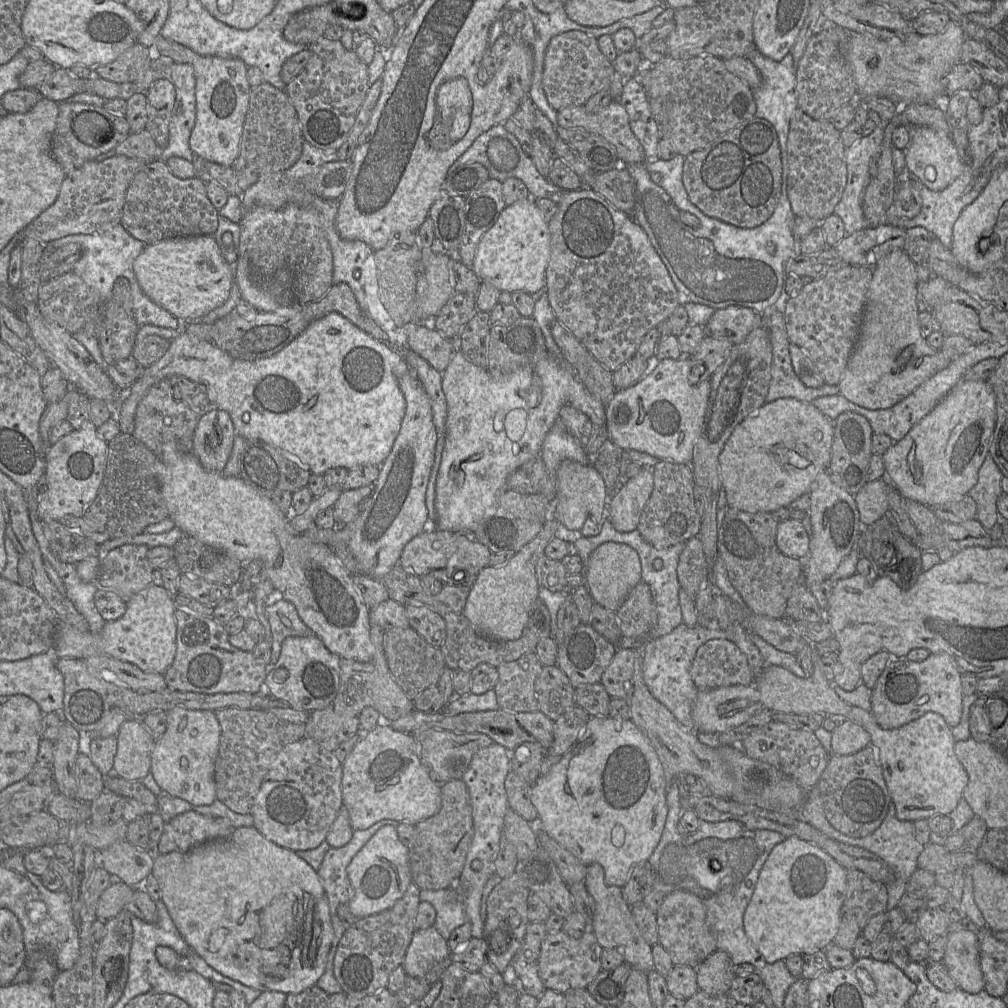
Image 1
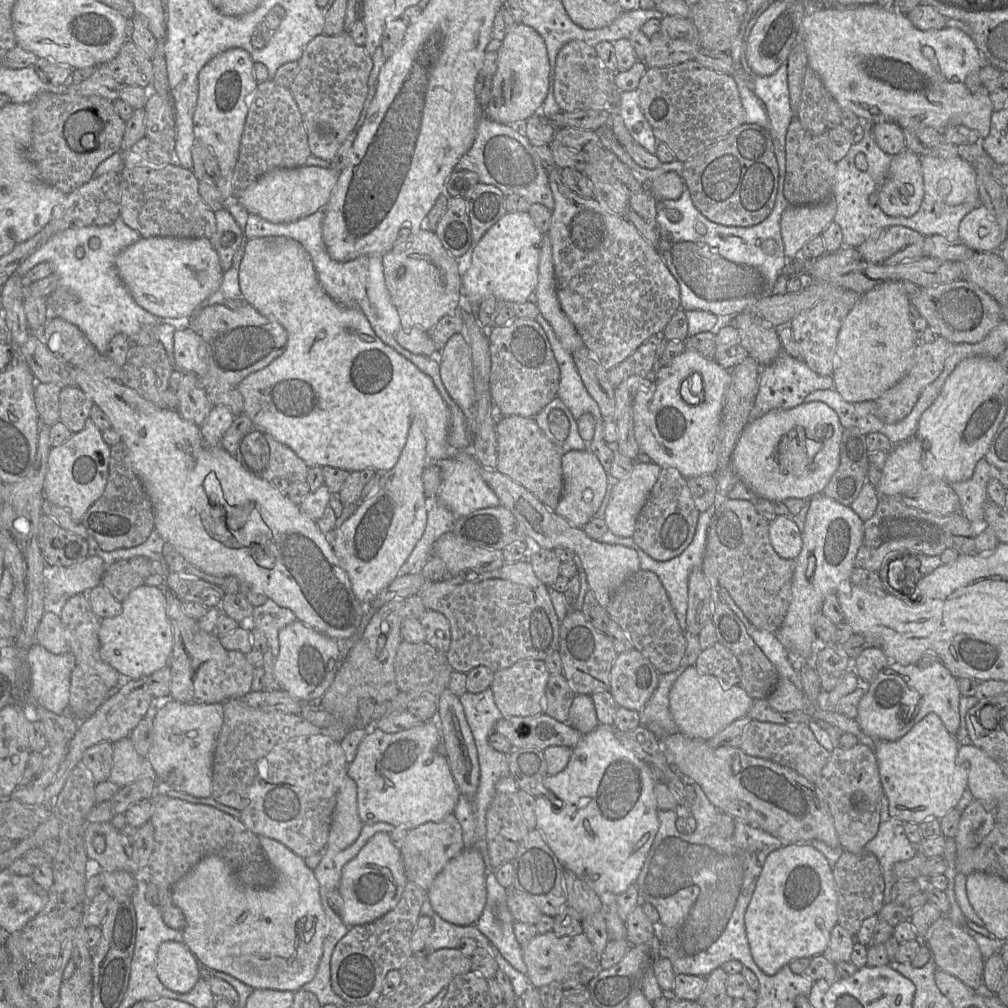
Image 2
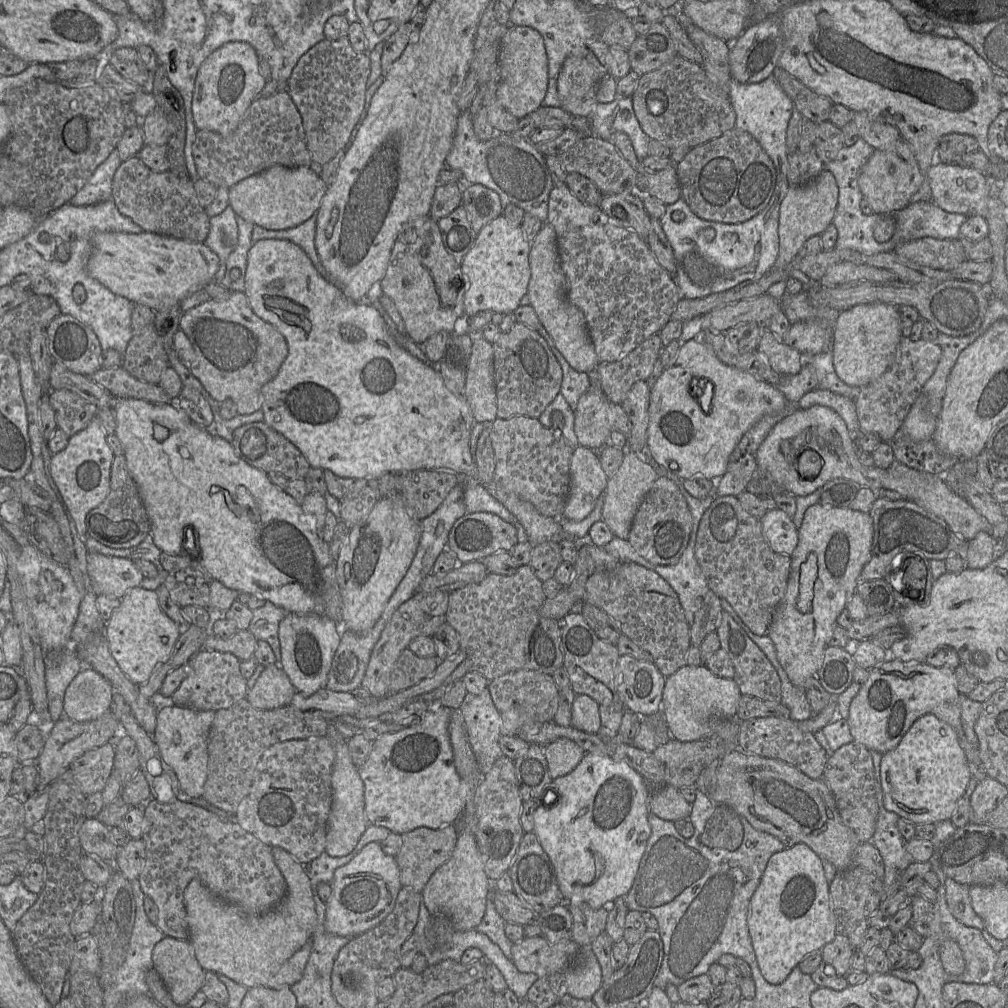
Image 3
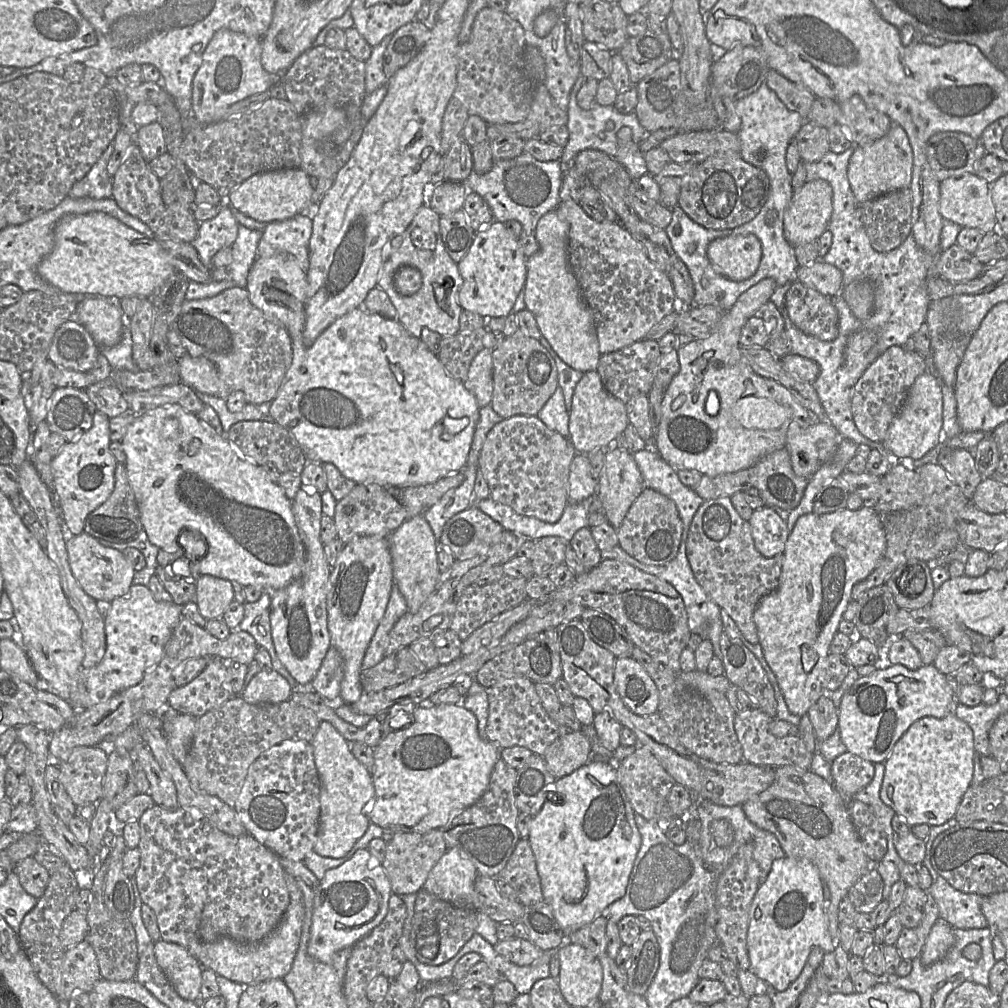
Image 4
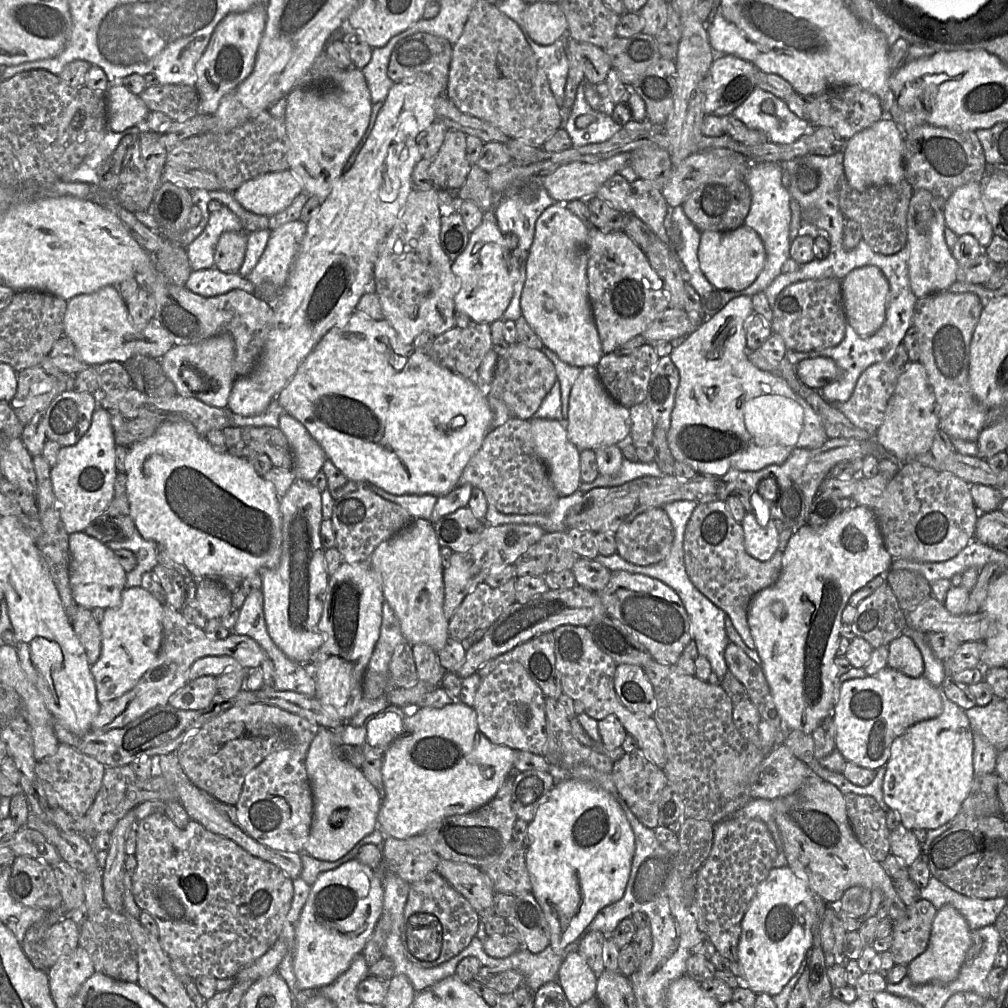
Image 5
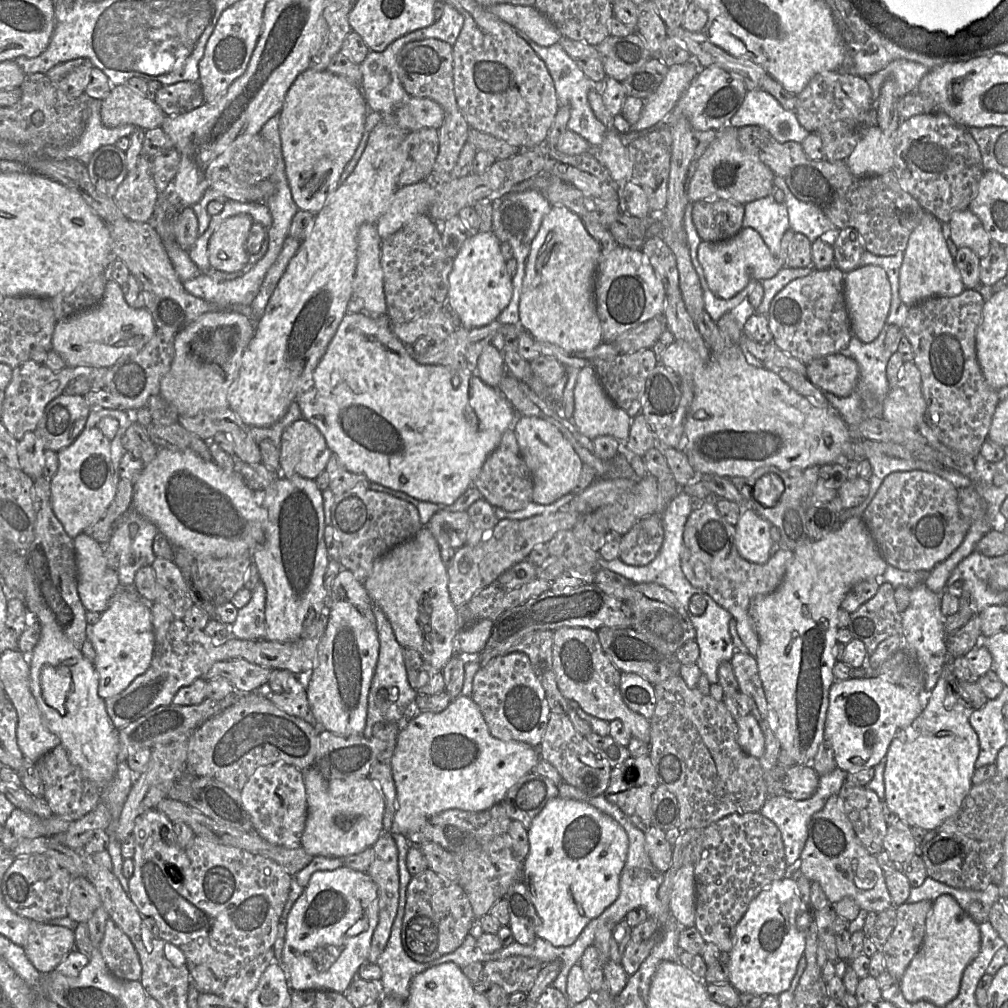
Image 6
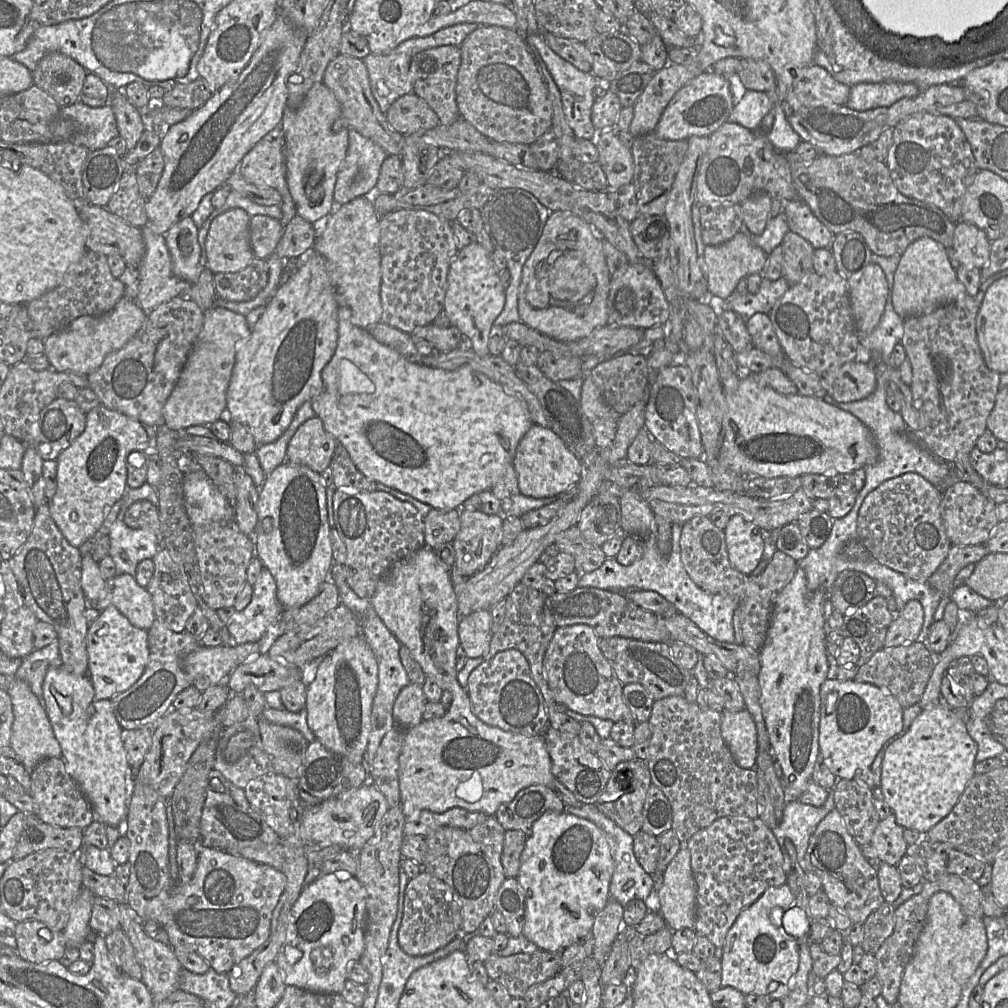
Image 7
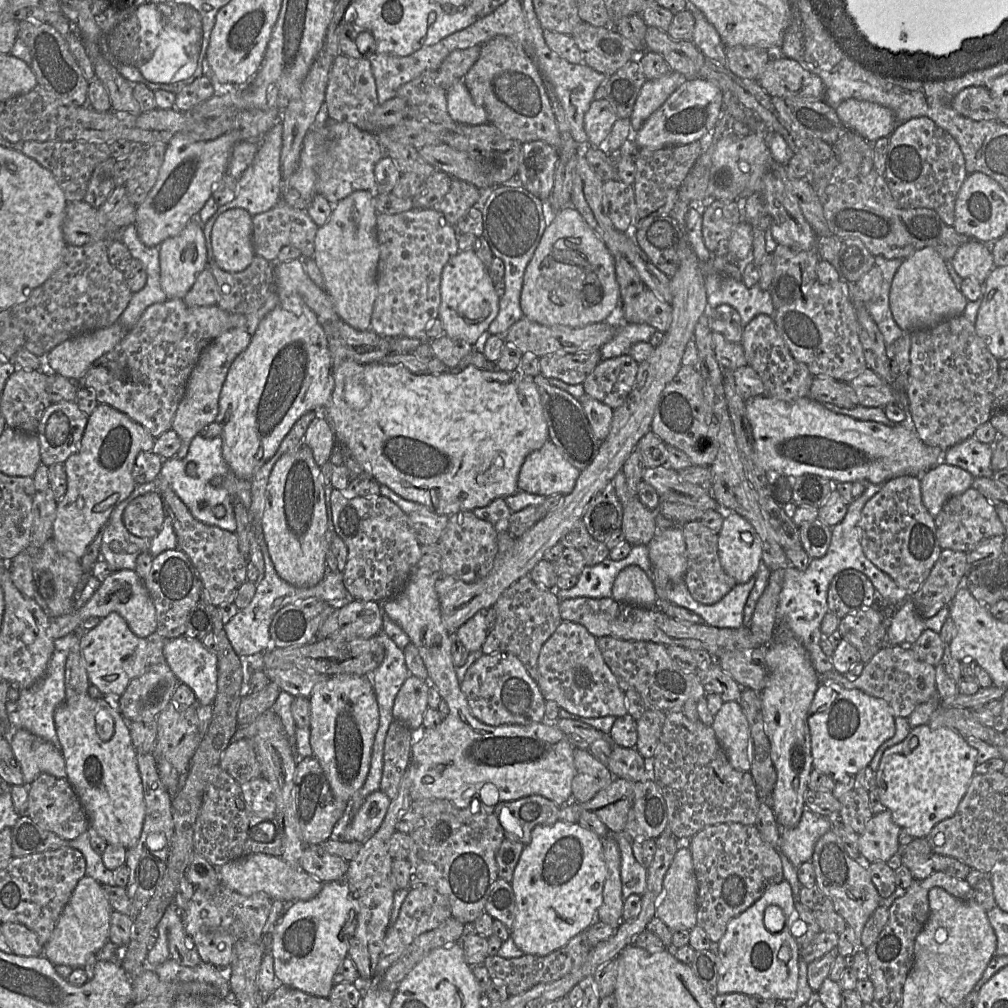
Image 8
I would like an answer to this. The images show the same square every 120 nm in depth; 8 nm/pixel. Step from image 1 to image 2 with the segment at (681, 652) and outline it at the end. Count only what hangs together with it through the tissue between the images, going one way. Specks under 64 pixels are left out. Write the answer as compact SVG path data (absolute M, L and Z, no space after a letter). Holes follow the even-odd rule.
M683 656L678 669L659 674L657 688L640 713L640 726L651 731L657 739L679 732L672 719L669 709L669 692L676 679L688 667L686 657Z

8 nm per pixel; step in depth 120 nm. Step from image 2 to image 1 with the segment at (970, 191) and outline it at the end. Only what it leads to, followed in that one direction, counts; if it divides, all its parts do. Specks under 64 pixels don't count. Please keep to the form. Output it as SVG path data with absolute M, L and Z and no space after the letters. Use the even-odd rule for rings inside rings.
M926 126L914 127L911 130L911 140L905 150L905 158L909 173L932 191L944 190L962 173L964 167L951 138Z

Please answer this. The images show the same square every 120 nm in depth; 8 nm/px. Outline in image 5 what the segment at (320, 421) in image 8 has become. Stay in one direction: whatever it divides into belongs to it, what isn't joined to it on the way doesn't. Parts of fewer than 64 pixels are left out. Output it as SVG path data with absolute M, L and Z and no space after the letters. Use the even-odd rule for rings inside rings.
M288 414L279 420L279 428L286 436L294 457L293 472L296 481L311 483L322 471L327 456L319 443L310 435L305 426Z

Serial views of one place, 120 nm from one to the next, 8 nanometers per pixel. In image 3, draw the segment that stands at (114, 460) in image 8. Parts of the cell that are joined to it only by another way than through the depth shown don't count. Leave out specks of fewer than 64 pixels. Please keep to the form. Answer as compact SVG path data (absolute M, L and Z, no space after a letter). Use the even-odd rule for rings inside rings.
M95 416L85 429L70 437L67 446L59 453L53 454L50 460L50 475L81 539L87 537L86 515L104 501L110 490L110 472L114 455L105 439L102 424Z

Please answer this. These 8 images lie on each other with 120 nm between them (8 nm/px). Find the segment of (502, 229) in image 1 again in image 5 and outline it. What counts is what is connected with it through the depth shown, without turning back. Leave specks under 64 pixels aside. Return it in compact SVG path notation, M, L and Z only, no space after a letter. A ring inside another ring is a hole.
M493 209L485 212L482 223L470 233L465 250L452 262L452 272L460 280L460 288L454 297L455 310L466 314L476 323L491 324L502 319L514 295L515 284L520 277L520 270L512 262L512 251L507 246L505 236L497 225Z

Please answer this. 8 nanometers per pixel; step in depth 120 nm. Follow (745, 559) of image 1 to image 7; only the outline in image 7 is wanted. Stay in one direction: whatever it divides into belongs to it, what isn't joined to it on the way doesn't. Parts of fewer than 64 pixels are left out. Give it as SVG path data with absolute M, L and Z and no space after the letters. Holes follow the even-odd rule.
M697 515L682 526L680 554L684 569L692 581L702 590L721 596L738 598L738 606L743 610L743 645L759 651L766 639L770 617L776 599L783 588L792 580L797 561L780 550L759 575L746 575L736 570L730 563L724 530L716 527L708 516Z

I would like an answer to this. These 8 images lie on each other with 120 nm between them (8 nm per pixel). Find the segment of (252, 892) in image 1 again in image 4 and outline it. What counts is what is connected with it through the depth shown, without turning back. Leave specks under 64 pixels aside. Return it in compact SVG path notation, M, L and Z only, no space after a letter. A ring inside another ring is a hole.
M286 872L285 878L290 902L276 928L268 936L255 943L237 942L227 937L203 943L197 960L204 969L210 969L216 974L241 985L258 984L276 978L283 979L288 974L300 943L304 905L298 880Z

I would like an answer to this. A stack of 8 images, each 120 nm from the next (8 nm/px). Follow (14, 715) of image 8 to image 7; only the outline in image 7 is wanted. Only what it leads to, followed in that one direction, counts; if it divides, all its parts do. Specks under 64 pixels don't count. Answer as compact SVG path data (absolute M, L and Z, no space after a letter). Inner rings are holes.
M57 640L42 649L34 650L22 659L15 677L26 682L34 695L43 703L43 680L48 669L62 666Z

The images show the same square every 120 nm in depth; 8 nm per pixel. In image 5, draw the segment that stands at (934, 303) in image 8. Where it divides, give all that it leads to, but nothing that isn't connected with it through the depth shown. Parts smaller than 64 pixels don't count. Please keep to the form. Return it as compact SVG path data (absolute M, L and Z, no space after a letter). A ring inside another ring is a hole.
M927 190L914 191L907 215L909 248L908 270L913 294L921 299L932 293L946 292L957 282L959 265L952 250L947 246L944 236L946 227L943 209L936 198Z

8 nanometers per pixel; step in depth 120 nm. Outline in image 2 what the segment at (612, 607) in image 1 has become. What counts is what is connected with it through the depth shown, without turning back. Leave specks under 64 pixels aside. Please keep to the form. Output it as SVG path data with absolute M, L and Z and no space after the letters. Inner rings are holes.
M480 465L479 473L497 495L501 505L510 510L517 519L531 545L550 550L566 548L578 556L586 572L590 590L603 608L607 607L613 593L625 580L641 569L638 554L632 548L591 539L583 528L573 526L555 511L548 509L533 493L497 469Z

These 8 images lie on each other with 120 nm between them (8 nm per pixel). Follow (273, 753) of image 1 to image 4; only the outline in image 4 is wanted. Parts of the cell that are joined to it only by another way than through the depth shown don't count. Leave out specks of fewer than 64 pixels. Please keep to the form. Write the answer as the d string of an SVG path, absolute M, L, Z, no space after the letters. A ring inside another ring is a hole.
M241 695L233 696L197 719L190 751L181 766L196 791L216 796L234 808L250 766L262 753L285 740L312 742L320 723L314 711L291 699L278 704L254 705L247 703Z

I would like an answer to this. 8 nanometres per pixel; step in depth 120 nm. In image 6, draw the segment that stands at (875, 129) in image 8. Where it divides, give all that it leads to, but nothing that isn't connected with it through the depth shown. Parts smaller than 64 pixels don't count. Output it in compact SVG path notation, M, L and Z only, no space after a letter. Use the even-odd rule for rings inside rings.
M899 59L889 63L877 73L864 77L871 88L874 107L880 95L881 87L887 79L891 78L895 81L898 94L902 97L908 93L917 91L921 80L928 72L929 69L918 62Z

